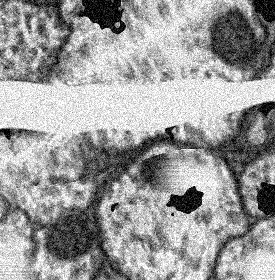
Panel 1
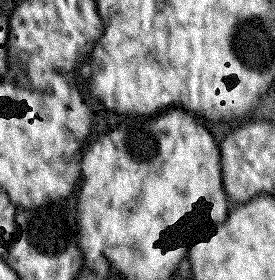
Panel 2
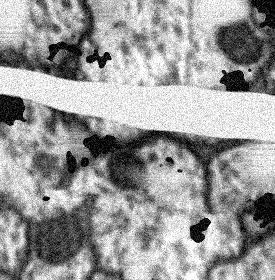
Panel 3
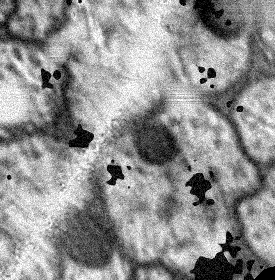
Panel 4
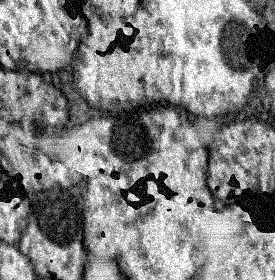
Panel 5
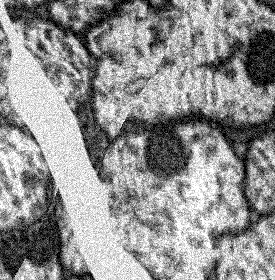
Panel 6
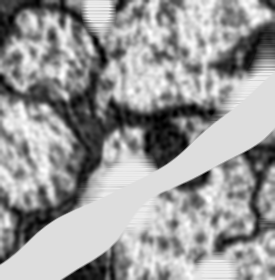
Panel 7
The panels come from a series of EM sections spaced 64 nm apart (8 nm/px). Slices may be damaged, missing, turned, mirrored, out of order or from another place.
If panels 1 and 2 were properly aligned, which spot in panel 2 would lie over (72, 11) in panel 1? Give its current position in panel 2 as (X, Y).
(111, 6)

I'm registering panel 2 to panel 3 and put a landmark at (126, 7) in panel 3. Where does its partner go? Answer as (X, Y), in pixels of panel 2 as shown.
(138, 22)

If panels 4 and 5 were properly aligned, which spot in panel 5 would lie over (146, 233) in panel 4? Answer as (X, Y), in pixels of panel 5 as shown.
(115, 229)

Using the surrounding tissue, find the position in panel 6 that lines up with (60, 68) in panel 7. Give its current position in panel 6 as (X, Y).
(61, 80)

